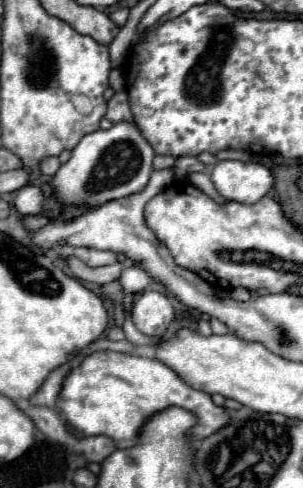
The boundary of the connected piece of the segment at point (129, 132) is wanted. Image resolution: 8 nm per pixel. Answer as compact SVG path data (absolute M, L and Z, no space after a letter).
M115 123L109 131L99 129L91 135L85 135L73 149L71 159L61 165L59 171L53 175L51 185L55 187L63 203L85 205L89 209L95 209L97 205L103 205L111 199L127 197L131 193L141 191L151 177L153 157L155 153L151 145L145 141L145 137L135 125Z

